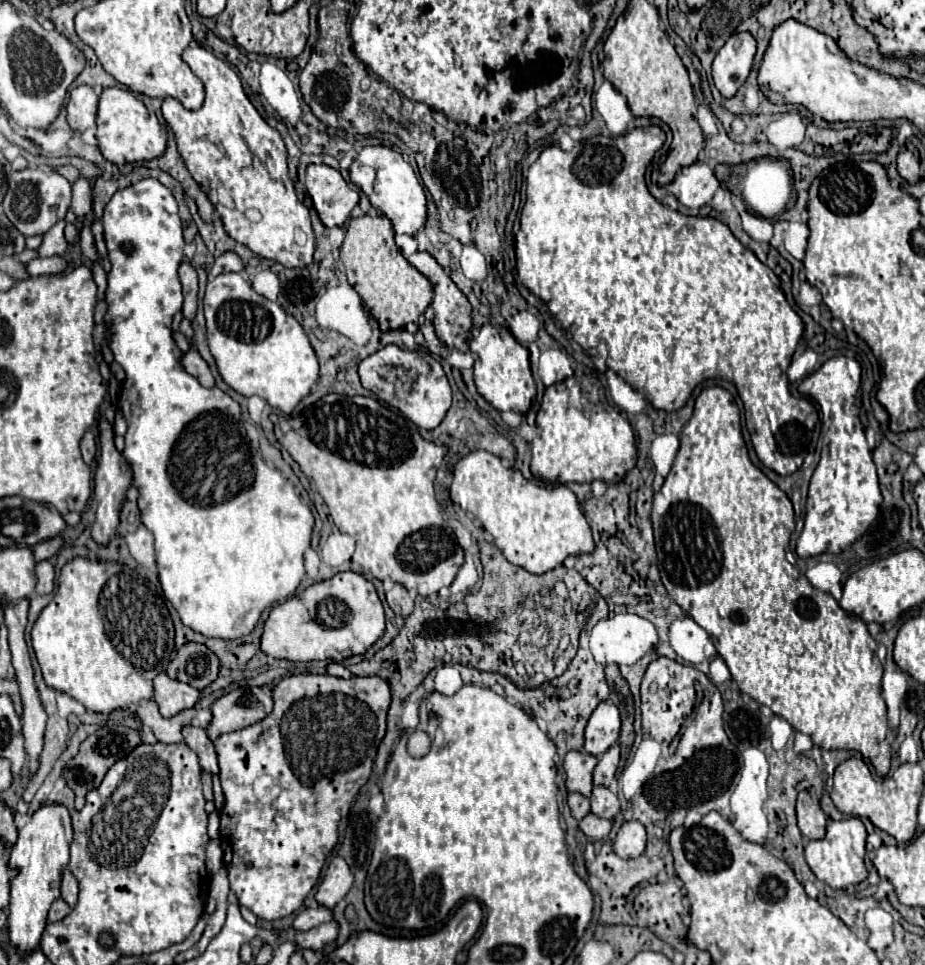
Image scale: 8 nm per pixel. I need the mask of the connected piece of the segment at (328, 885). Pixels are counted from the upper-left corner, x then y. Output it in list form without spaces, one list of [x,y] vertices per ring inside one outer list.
[[[334,856],[318,886],[316,900],[318,900],[318,904],[332,908],[348,894],[350,886],[352,886],[352,872],[350,872],[348,864],[344,862],[344,858]]]

